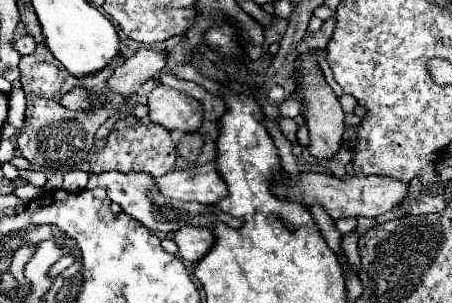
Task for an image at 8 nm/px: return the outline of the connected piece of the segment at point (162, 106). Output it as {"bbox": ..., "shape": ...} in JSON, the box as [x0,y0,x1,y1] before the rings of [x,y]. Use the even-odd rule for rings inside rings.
{"bbox":[147,84,203,134],"shape":[[[159,84],[147,98],[149,116],[167,130],[181,130],[185,134],[197,132],[203,122],[203,104],[171,86]]]}

